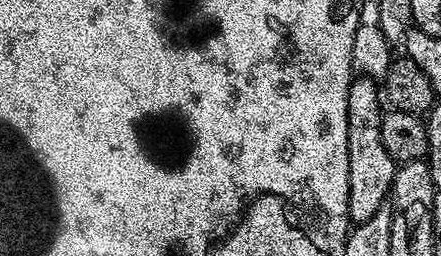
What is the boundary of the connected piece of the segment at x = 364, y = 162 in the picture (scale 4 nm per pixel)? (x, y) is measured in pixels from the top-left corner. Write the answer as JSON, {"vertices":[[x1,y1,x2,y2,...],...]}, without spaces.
{"vertices":[[354,77,347,96,347,208,354,223,371,220,371,216,386,203,393,186,395,163,383,148,382,113,383,94,378,83,372,78]]}

